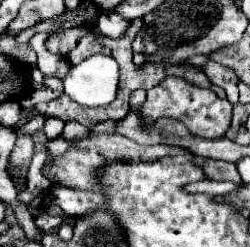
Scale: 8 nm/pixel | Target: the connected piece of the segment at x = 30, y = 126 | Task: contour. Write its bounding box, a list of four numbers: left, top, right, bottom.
[16,115,48,137]

